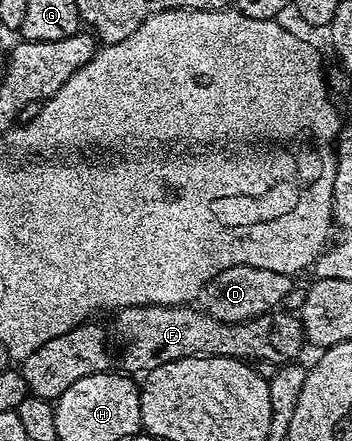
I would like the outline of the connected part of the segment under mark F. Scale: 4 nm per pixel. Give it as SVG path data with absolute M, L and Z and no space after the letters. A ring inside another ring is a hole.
M191 304L135 305L129 309L121 309L115 314L116 333L124 340L120 353L116 350L116 345L112 342L106 326L85 323L66 331L66 335L58 335L58 339L49 339L48 342L42 343L38 351L30 351L30 355L19 362L18 371L26 379L31 396L55 399L62 395L62 391L66 391L66 387L78 383L78 379L86 379L86 375L95 373L107 373L120 365L124 365L120 367L128 375L143 375L162 363L174 363L178 359L190 359L191 357L233 357L249 363L269 361L279 367L295 362L299 358L296 356L299 355L300 348L306 345L304 324L300 322L295 312L273 311L260 314L246 322L220 322L203 308L200 308L201 310L192 308L196 307Z

